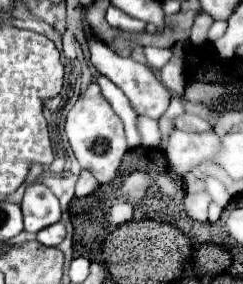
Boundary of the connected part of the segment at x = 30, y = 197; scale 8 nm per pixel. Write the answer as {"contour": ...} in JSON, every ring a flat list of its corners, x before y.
{"contour":[[32,181,22,199,22,215,24,229,38,233,40,229,60,221,60,203,44,183]]}

